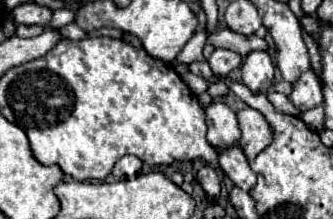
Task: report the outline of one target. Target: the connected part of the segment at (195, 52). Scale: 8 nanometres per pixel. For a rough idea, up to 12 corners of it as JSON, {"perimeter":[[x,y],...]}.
{"perimeter":[[206,28],[196,30],[182,52],[174,58],[174,66],[190,64],[202,58],[206,44]]}

